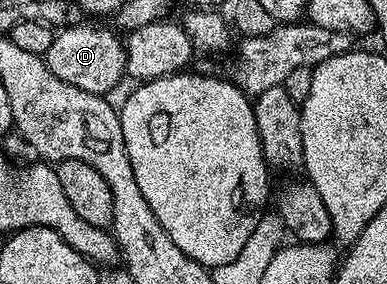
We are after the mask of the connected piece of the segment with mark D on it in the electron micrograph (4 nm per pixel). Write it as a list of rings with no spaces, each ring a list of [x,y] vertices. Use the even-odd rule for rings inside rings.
[[[86,25],[59,29],[52,40],[52,48],[48,48],[44,56],[44,61],[52,76],[60,76],[64,84],[76,84],[76,88],[84,88],[84,92],[106,96],[109,95],[109,90],[117,88],[121,78],[127,77],[126,48],[123,39],[117,38],[112,31],[105,30],[102,27],[105,25]]]

